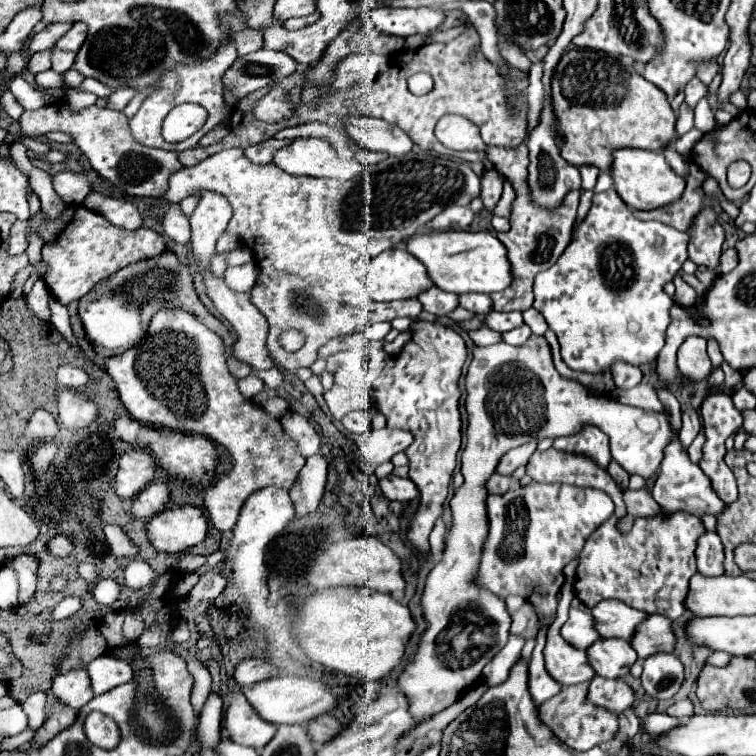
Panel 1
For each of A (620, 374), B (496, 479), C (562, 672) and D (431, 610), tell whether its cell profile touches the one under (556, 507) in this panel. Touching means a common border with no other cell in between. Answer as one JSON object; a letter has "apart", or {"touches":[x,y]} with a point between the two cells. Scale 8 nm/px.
{"A":"apart","B":{"touches":[504,492]},"C":{"touches":[555,615]},"D":{"touches":[481,555]}}

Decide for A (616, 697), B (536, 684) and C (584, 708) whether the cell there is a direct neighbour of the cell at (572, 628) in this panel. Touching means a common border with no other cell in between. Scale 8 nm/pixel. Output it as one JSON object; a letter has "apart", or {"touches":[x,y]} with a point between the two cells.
{"A":"apart","B":"apart","C":"apart"}

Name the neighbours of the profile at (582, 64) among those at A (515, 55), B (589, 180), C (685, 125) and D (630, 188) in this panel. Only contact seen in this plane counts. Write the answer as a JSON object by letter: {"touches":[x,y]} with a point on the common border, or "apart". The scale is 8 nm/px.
{"A":"apart","B":{"touches":[591,165]},"C":{"touches":[675,126]},"D":{"touches":[630,148]}}

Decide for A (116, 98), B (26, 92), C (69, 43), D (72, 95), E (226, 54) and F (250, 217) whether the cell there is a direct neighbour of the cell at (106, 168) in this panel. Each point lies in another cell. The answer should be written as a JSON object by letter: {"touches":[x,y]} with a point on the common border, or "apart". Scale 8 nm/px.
{"A":{"touches":[113,109]},"B":{"touches":[40,107]},"C":"apart","D":{"touches":[79,109]},"E":{"touches":[147,145]},"F":{"touches":[168,180]}}

